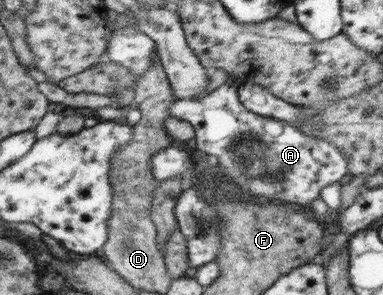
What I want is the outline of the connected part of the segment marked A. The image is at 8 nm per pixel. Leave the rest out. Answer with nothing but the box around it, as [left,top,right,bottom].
[170,76,349,206]

